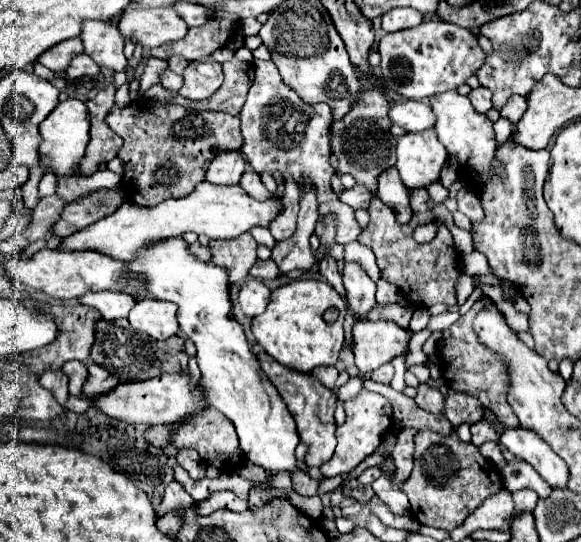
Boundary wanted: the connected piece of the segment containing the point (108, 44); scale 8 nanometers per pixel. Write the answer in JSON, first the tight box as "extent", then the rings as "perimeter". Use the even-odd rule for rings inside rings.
{"extent":[80,21,128,71],"perimeter":[[[86,21],[80,33],[84,53],[90,55],[100,67],[124,71],[128,59],[124,55],[124,39],[110,21]]]}

